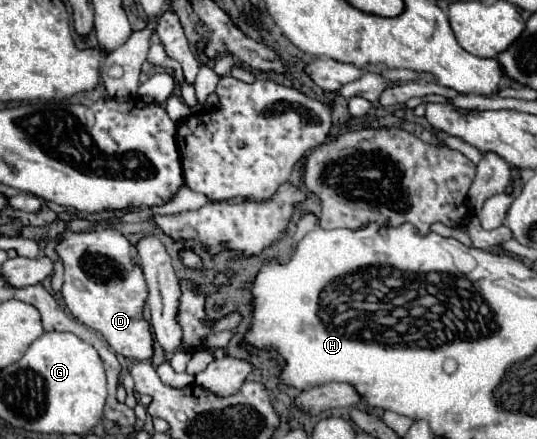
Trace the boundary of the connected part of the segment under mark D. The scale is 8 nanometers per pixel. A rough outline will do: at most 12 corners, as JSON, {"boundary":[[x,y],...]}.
{"boundary":[[117,229],[65,233],[73,317],[115,353],[149,361],[149,289]]}

